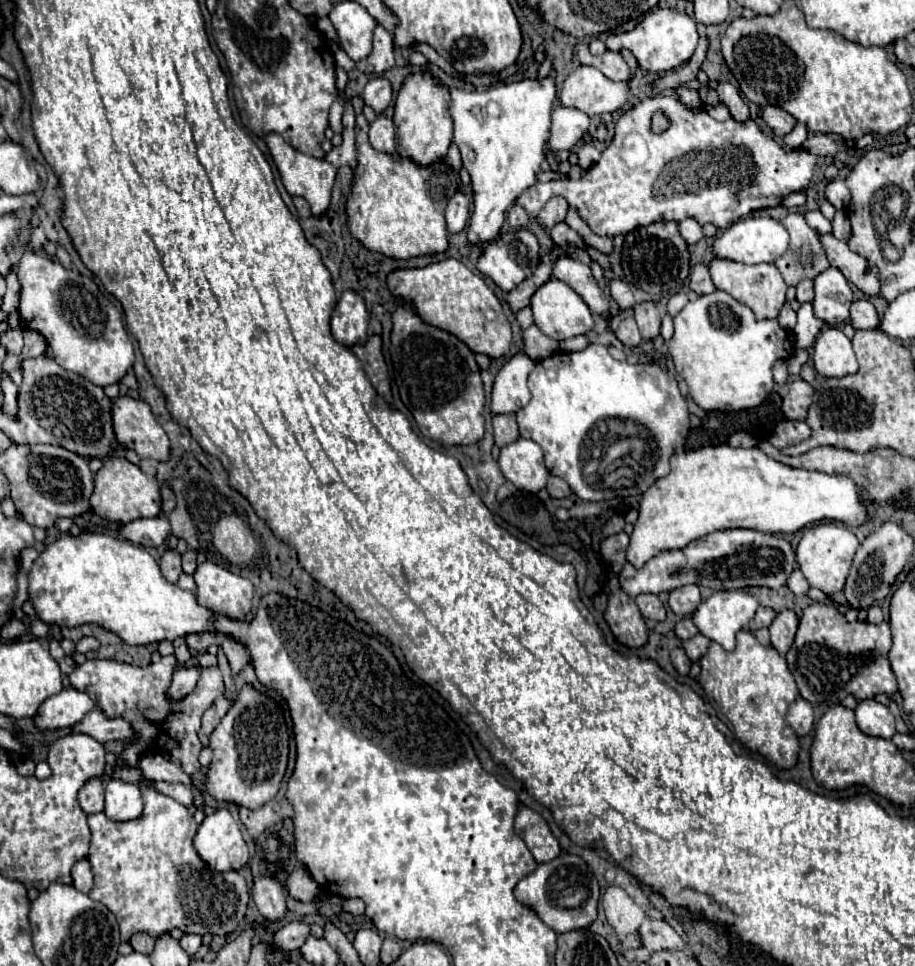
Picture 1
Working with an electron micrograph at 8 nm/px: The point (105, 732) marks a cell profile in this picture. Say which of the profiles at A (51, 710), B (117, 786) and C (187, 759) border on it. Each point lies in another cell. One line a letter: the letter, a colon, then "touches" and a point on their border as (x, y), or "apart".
A: touches (84, 717)
B: apart
C: touches (125, 720)

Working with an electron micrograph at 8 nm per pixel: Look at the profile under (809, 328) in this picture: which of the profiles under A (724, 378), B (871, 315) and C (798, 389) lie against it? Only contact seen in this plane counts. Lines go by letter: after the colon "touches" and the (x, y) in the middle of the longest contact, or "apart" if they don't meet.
A: touches (791, 339)
B: apart
C: apart

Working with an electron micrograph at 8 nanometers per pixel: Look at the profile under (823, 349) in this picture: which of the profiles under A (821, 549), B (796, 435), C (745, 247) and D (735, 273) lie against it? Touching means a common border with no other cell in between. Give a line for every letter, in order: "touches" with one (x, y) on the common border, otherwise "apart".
A: apart
B: apart
C: apart
D: apart

